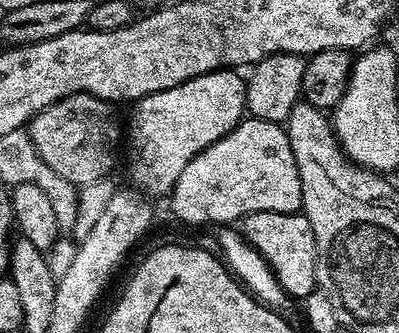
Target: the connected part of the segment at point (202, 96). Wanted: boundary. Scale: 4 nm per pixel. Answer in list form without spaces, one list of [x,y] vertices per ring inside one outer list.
[[[231,68],[213,70],[203,76],[193,77],[175,88],[161,90],[138,99],[132,105],[129,122],[125,124],[126,147],[136,148],[137,156],[129,168],[129,174],[138,191],[168,195],[181,175],[181,167],[190,162],[204,147],[229,134],[244,119],[246,88],[244,77]]]

